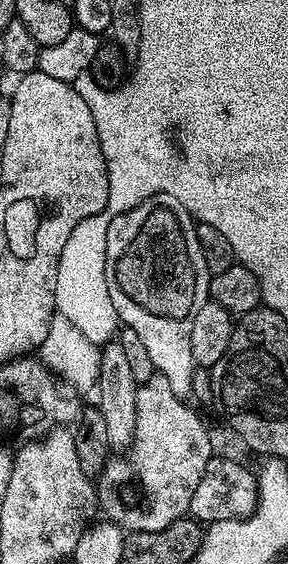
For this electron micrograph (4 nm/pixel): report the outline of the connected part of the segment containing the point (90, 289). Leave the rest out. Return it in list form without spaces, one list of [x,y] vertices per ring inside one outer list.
[[[104,211],[97,214],[97,219],[90,217],[73,227],[73,235],[69,235],[57,263],[56,310],[83,309],[83,305],[103,305],[103,309],[107,309],[107,305],[113,305],[113,299],[109,299],[109,287],[105,283],[105,243],[111,219],[112,214]]]

